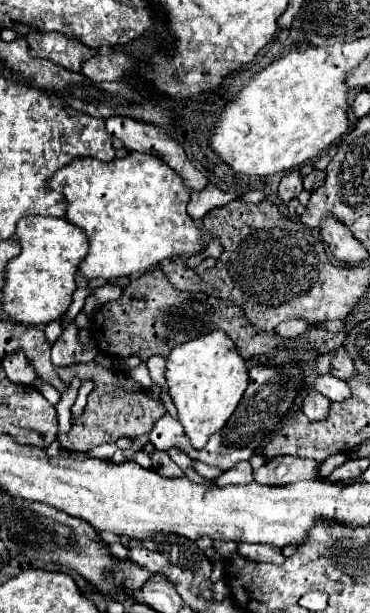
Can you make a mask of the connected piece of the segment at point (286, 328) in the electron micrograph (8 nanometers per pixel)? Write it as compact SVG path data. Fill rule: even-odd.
M289 319L289 321L281 323L281 325L275 329L275 333L283 335L283 337L297 337L297 335L305 333L307 327L309 327L309 323L303 321L303 319Z

